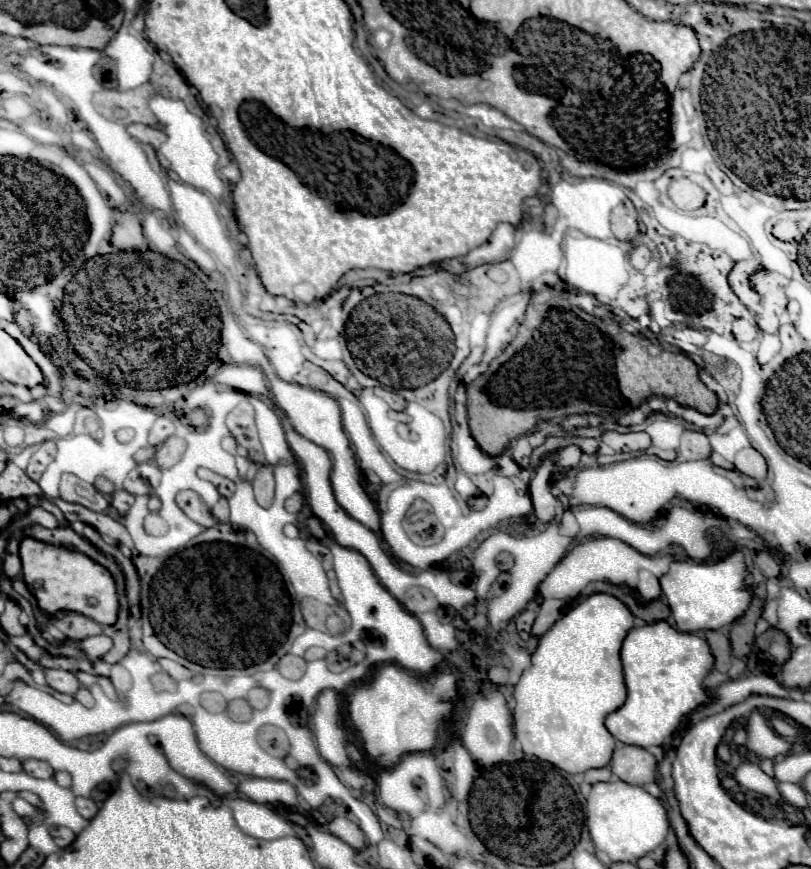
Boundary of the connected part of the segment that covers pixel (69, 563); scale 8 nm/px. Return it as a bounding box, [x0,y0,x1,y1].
[20,539,118,625]

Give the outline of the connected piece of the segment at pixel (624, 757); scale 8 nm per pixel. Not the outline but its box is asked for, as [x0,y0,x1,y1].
[610,745,656,787]

